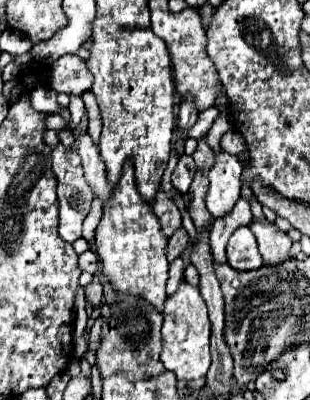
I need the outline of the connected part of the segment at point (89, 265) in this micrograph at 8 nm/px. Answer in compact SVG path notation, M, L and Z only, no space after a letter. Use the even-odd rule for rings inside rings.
M85 251L79 255L79 269L87 271L87 273L97 273L99 263L97 263L97 255L93 251Z

